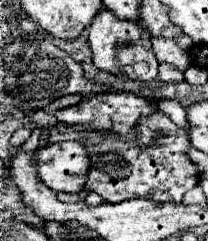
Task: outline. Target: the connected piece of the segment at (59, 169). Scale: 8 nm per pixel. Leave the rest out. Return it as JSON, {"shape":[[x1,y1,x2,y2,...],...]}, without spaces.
{"shape":[[80,141,52,143,38,149,36,167,50,189,80,193,84,191,86,171,90,169,90,151]]}

